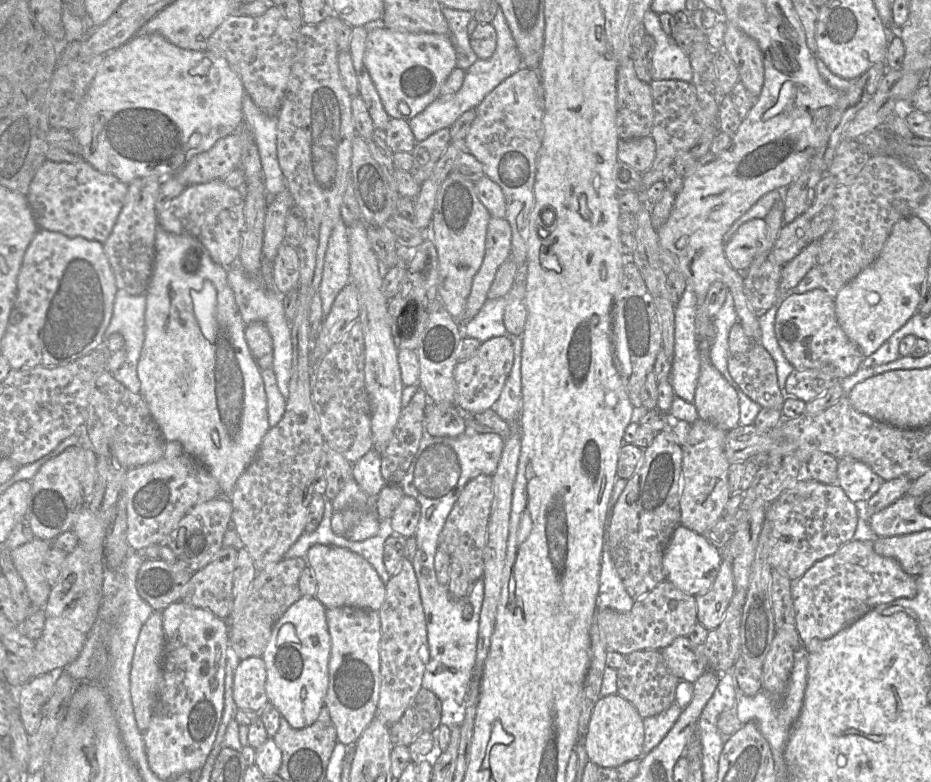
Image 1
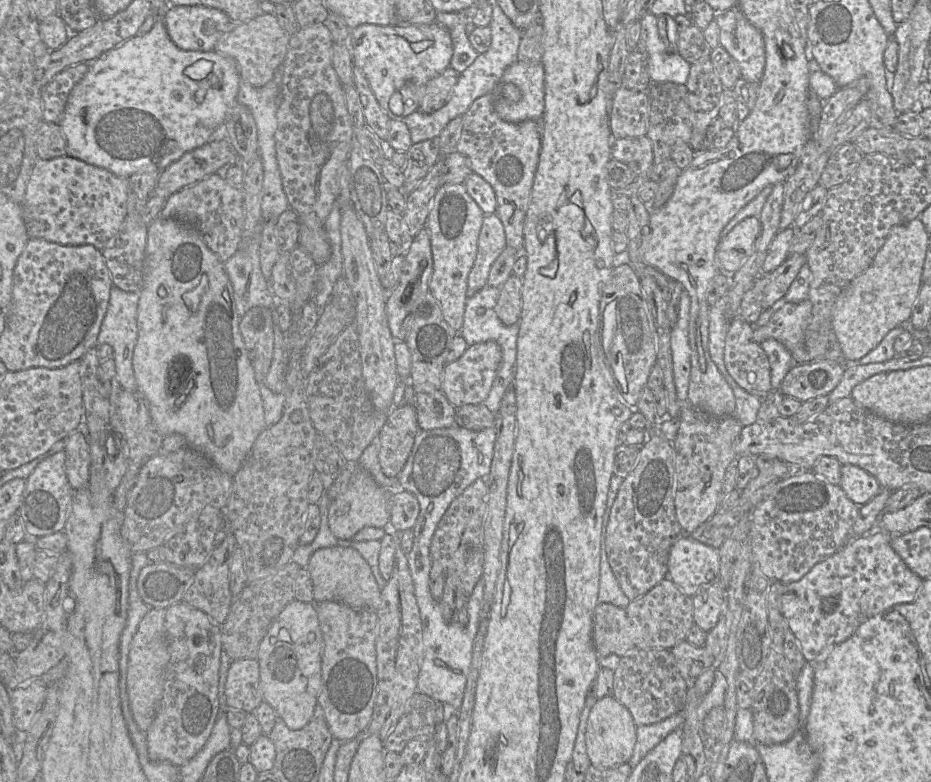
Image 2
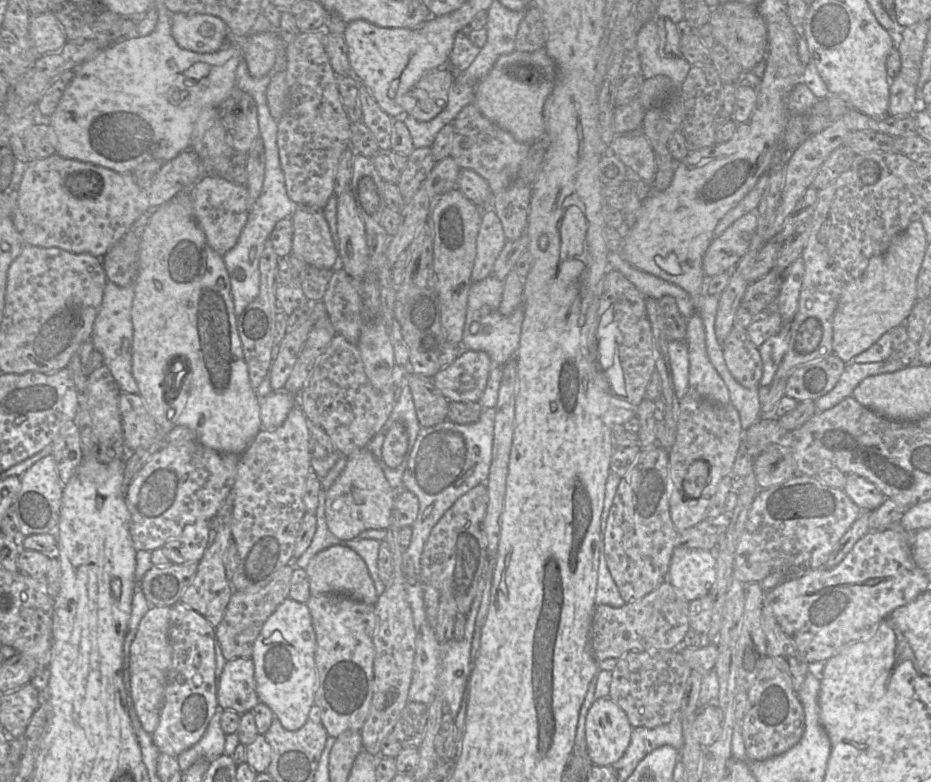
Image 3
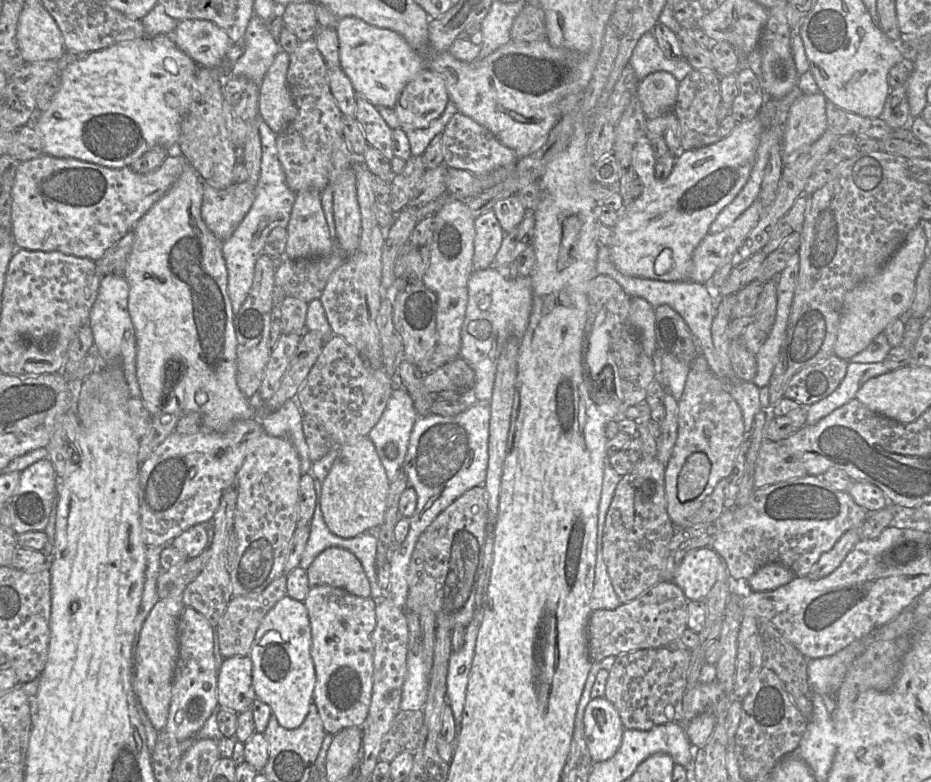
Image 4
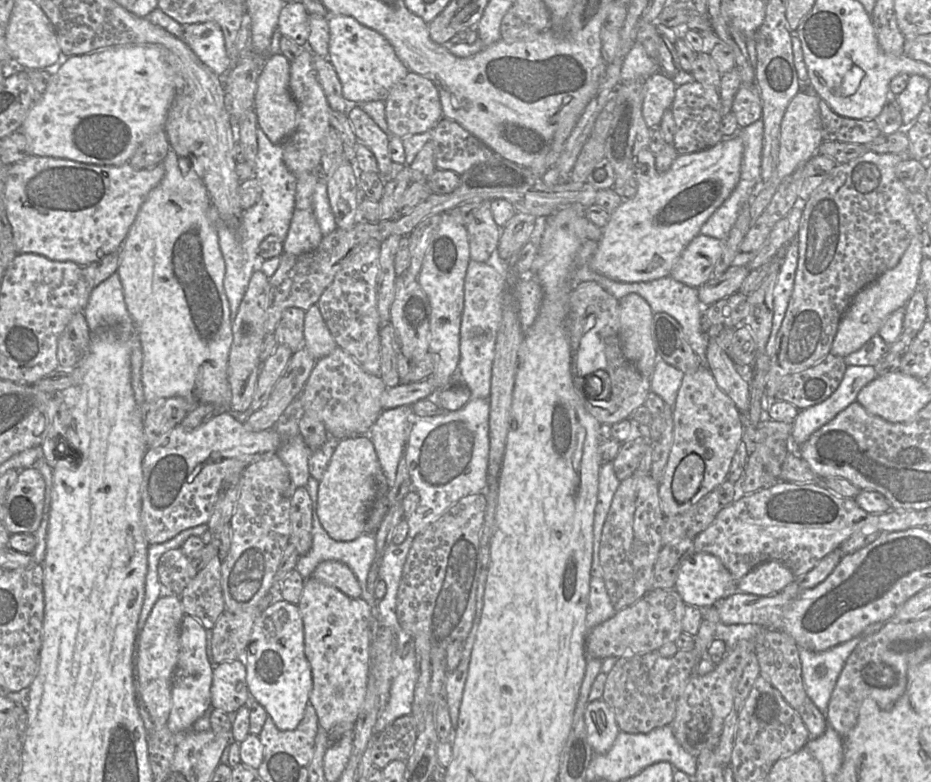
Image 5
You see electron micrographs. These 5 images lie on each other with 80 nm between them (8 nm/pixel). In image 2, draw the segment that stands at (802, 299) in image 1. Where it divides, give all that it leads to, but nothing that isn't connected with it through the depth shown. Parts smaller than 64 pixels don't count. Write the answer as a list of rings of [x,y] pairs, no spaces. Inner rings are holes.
[[[806,299],[800,303],[786,302],[785,305],[775,312],[769,322],[764,326],[755,326],[753,336],[756,342],[773,338],[781,342],[790,352],[795,363],[810,363],[817,360],[831,360],[843,366],[849,362],[845,359],[840,343],[833,329],[832,321],[828,325],[822,325],[818,331],[808,329],[812,317],[812,303]]]

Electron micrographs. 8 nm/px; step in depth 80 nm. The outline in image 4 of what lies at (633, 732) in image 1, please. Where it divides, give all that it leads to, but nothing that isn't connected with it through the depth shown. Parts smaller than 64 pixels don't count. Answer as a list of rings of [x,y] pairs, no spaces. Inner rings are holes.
[[[604,696],[589,701],[584,729],[593,763],[609,760],[617,753],[625,730],[616,708]]]

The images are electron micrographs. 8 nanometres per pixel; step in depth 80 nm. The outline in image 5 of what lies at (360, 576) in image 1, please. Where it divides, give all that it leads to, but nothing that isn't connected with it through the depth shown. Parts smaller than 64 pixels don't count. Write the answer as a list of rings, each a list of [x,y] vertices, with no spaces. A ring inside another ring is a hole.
[[[327,560],[319,563],[312,578],[337,588],[350,598],[361,597],[361,588],[354,573],[342,562]]]

